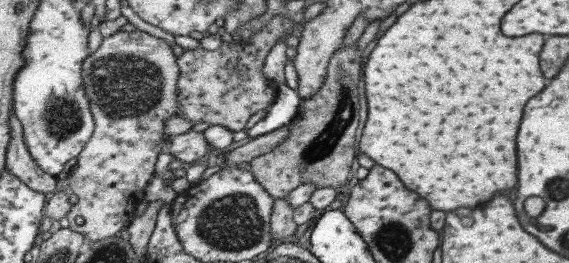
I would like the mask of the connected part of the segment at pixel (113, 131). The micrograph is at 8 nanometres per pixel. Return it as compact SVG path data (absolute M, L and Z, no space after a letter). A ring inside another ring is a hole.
M138 29L132 32L119 30L103 38L97 51L83 62L81 75L85 95L90 101L94 132L76 157L76 165L63 185L71 188L77 195L77 202L66 215L69 220L68 228L82 233L88 242L93 242L113 237L126 229L135 217L137 204L145 199L144 189L154 176L157 155L165 152L172 138L164 131L164 123L175 116L178 110L177 84L180 68L175 53L165 39Z

